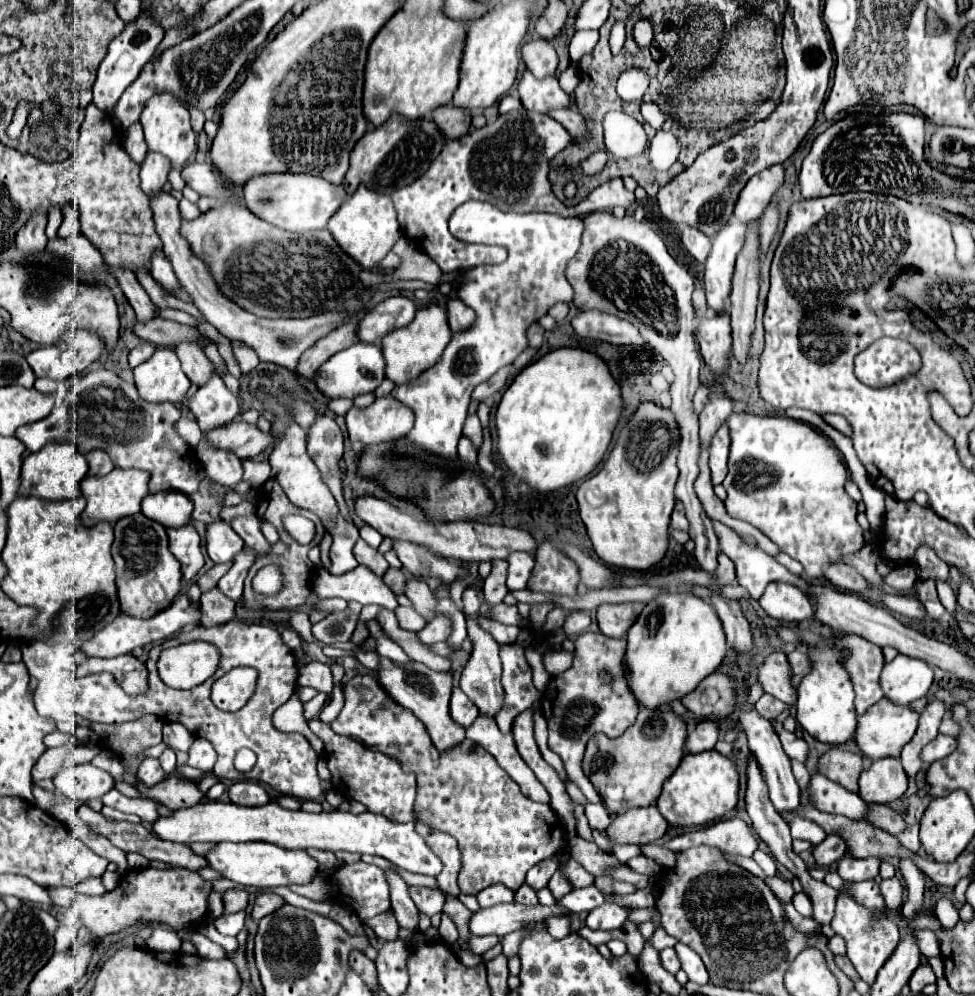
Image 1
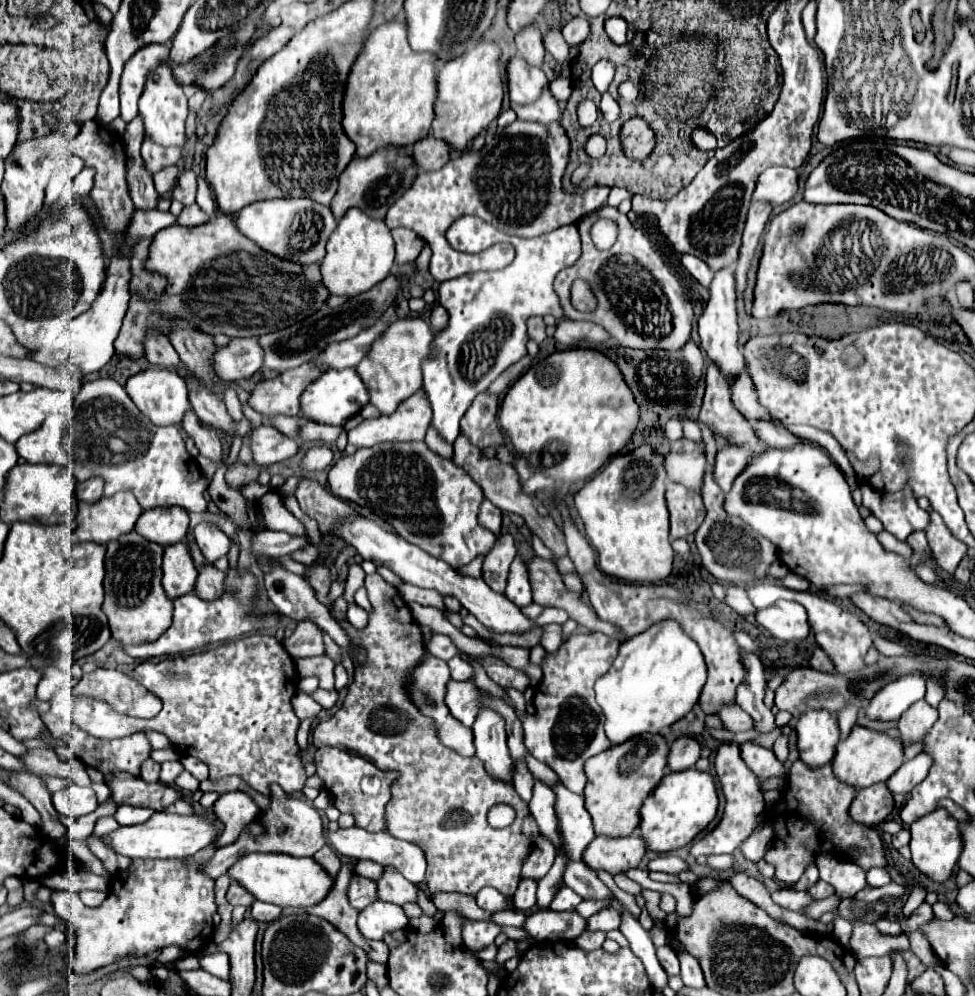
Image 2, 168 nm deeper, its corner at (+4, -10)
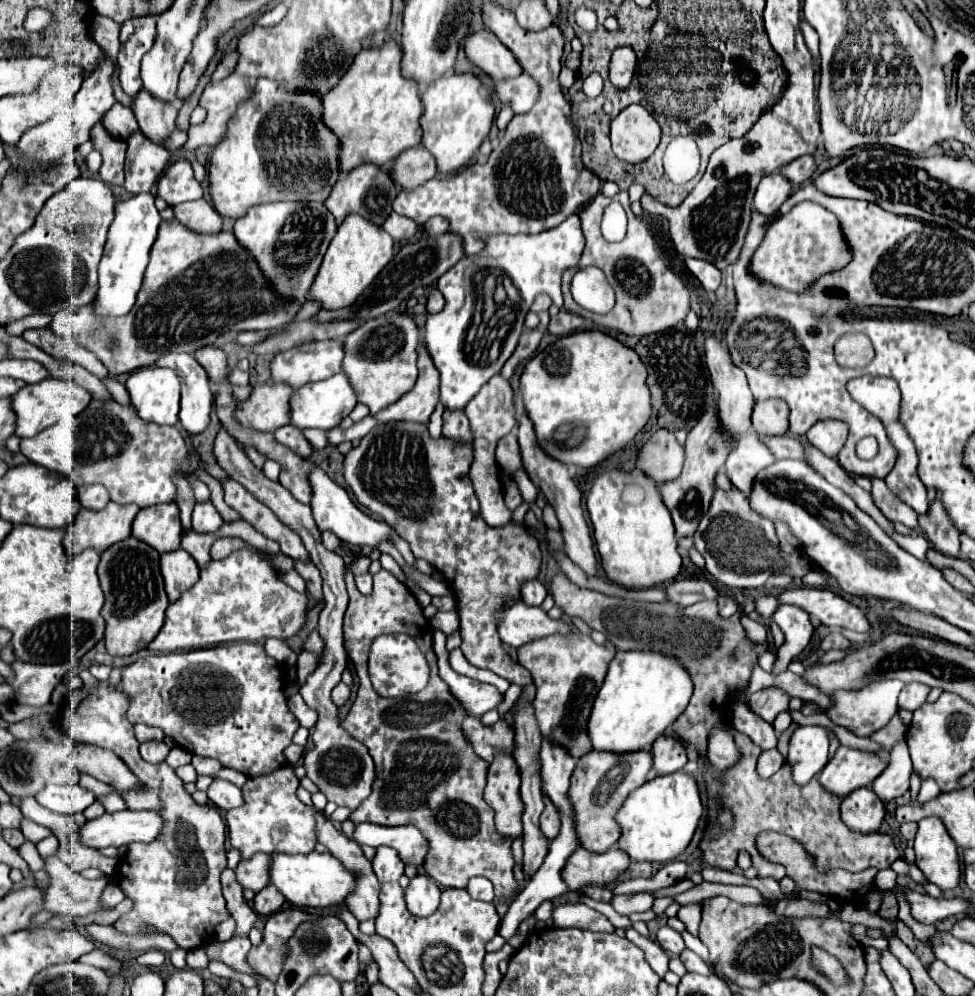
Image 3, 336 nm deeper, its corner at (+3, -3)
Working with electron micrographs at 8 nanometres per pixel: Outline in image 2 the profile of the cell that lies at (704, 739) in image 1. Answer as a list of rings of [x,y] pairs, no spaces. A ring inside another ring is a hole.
[[[681,736],[671,744],[669,768],[673,772],[693,768],[699,758],[701,758],[701,744],[691,736]]]

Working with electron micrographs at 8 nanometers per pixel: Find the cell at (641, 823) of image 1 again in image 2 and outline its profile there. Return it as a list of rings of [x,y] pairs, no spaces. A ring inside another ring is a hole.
[[[631,834],[625,838],[597,836],[585,850],[583,858],[593,870],[603,868],[611,874],[619,874],[627,868],[639,866],[647,852],[645,840],[641,834]]]

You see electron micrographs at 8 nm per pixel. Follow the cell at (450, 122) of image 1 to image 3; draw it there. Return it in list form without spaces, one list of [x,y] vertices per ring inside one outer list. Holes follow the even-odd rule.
[[[414,147],[396,157],[390,167],[390,177],[404,191],[412,191],[436,175],[434,157],[424,147]]]

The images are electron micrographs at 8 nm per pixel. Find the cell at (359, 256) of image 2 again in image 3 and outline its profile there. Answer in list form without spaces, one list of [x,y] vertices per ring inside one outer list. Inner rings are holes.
[[[348,215],[338,227],[324,255],[320,271],[310,287],[312,299],[318,301],[320,307],[326,311],[350,307],[362,295],[362,291],[376,279],[376,275],[390,263],[394,255],[392,247],[394,239],[382,227],[370,223],[368,219],[362,219],[360,215]]]

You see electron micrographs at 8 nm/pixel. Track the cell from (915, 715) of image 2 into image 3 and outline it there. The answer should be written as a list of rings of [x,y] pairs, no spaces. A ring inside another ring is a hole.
[[[906,683],[906,687],[900,693],[900,707],[914,711],[926,701],[928,693],[930,693],[930,687],[926,687],[922,683]]]

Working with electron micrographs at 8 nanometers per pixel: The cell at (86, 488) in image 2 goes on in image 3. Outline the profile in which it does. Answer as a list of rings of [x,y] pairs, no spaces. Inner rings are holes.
[[[90,485],[90,487],[78,487],[76,489],[76,497],[80,501],[80,505],[84,509],[92,509],[92,511],[100,511],[108,505],[110,495],[106,491],[106,487],[102,485]]]

